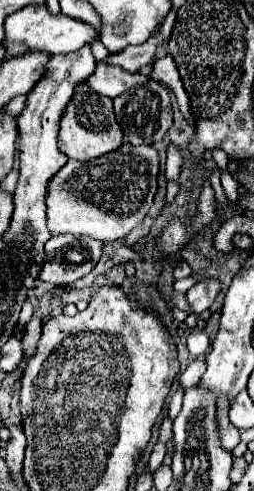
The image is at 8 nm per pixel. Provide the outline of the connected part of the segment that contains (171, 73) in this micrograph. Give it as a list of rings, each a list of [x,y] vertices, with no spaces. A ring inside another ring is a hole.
[[[166,54],[164,58],[152,62],[152,72],[150,72],[148,78],[150,78],[150,80],[156,80],[156,82],[162,82],[164,86],[172,88],[172,92],[176,94],[176,102],[178,102],[178,106],[180,106],[180,112],[182,112],[184,118],[192,124],[192,120],[190,120],[188,96],[186,96],[186,92],[184,92],[184,88],[182,88],[182,80],[180,80],[180,76],[178,76],[178,68],[176,68],[176,64],[174,64],[174,60],[172,60],[170,54]]]

